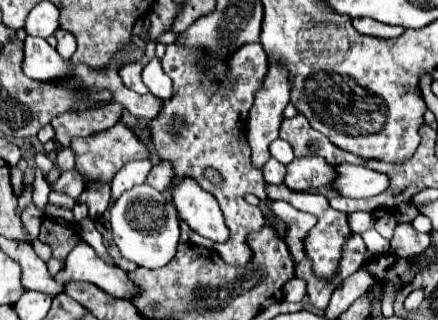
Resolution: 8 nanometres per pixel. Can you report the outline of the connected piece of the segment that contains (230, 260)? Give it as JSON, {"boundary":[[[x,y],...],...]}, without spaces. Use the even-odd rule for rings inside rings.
{"boundary":[[[177,44],[167,46],[161,66],[173,80],[175,98],[171,98],[171,102],[165,102],[163,114],[159,114],[155,122],[141,122],[151,130],[151,138],[161,160],[169,160],[175,166],[173,182],[177,182],[179,178],[195,178],[217,198],[229,228],[229,240],[217,244],[217,252],[227,264],[243,266],[251,260],[247,234],[263,226],[263,214],[259,206],[249,206],[243,196],[255,194],[267,200],[263,174],[261,170],[253,168],[251,150],[247,148],[245,138],[245,120],[253,106],[253,96],[263,84],[263,76],[267,74],[267,54],[261,44],[243,46],[227,62],[229,78],[221,84],[207,78],[205,70],[197,66],[197,56],[199,50],[187,50]],[[207,168],[221,172],[221,184],[209,184],[209,180],[205,178]]]}

